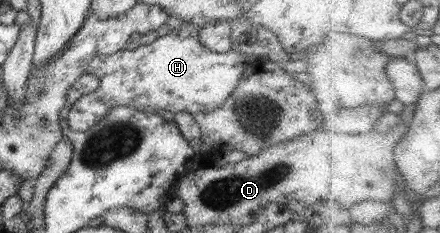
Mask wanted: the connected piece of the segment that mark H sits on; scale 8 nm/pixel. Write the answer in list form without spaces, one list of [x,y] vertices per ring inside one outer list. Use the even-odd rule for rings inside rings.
[[[184,23],[180,30],[157,37],[151,44],[133,50],[123,49],[112,55],[99,55],[87,61],[90,75],[98,79],[98,86],[79,98],[68,111],[69,126],[74,131],[88,131],[113,107],[127,105],[148,114],[157,111],[211,112],[232,95],[237,83],[250,71],[255,71],[263,60],[252,54],[232,49],[217,54],[199,40],[194,24]]]

